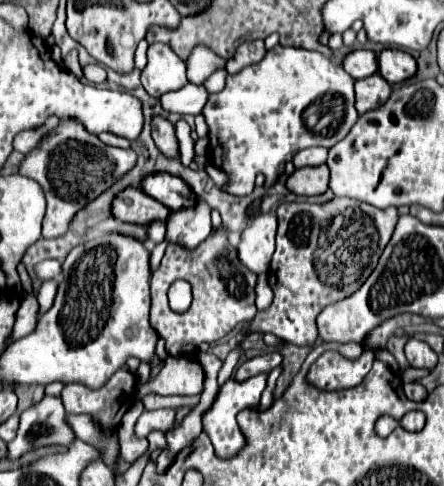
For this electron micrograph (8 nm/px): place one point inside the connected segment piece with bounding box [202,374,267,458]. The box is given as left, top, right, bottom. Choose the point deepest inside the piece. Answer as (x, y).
(219, 423)

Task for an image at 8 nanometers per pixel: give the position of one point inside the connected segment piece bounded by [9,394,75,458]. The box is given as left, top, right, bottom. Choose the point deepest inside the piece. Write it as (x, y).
(43, 424)

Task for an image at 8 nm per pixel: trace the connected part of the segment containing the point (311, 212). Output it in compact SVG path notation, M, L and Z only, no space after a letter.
M333 198L325 204L311 204L311 202L281 204L277 208L277 218L279 218L277 248L269 268L269 284L275 292L275 298L267 310L257 312L247 334L271 332L285 342L291 342L297 346L313 346L317 340L317 324L315 324L317 314L325 306L339 302L351 296L355 290L359 290L359 286L367 280L367 276L377 266L377 260L385 250L387 242L391 240L399 214L395 206L379 210L379 208L373 208L371 204L365 204L353 198Z

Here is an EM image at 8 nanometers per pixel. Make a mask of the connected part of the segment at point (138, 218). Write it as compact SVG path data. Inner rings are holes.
M129 186L113 198L111 214L121 222L149 224L153 220L167 220L169 208L165 208L163 204L157 204L157 200L153 200L151 196L145 196L145 192L141 192L139 188Z

